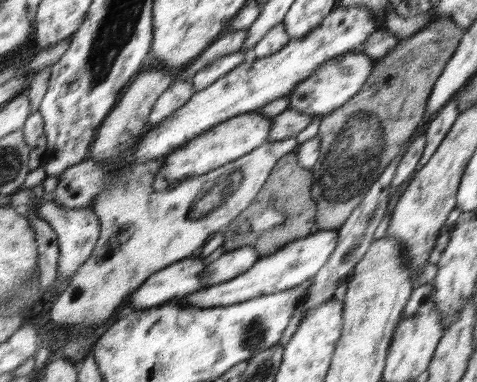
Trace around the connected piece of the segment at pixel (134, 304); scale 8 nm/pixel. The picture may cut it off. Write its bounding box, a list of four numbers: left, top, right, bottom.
[127,257,206,310]

